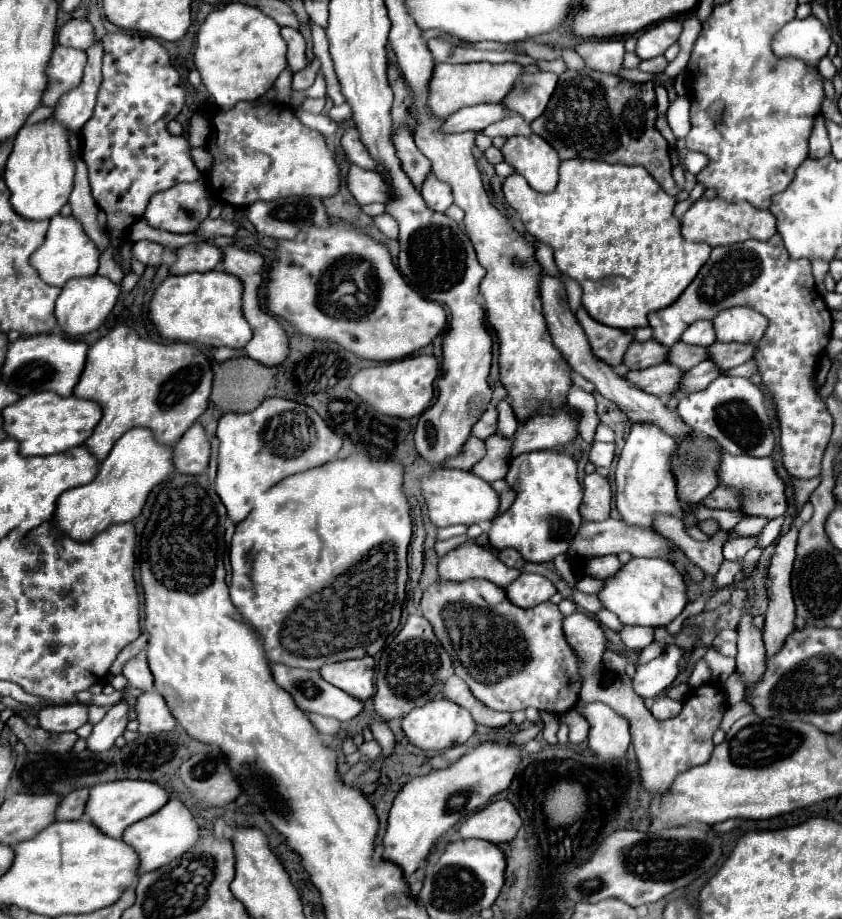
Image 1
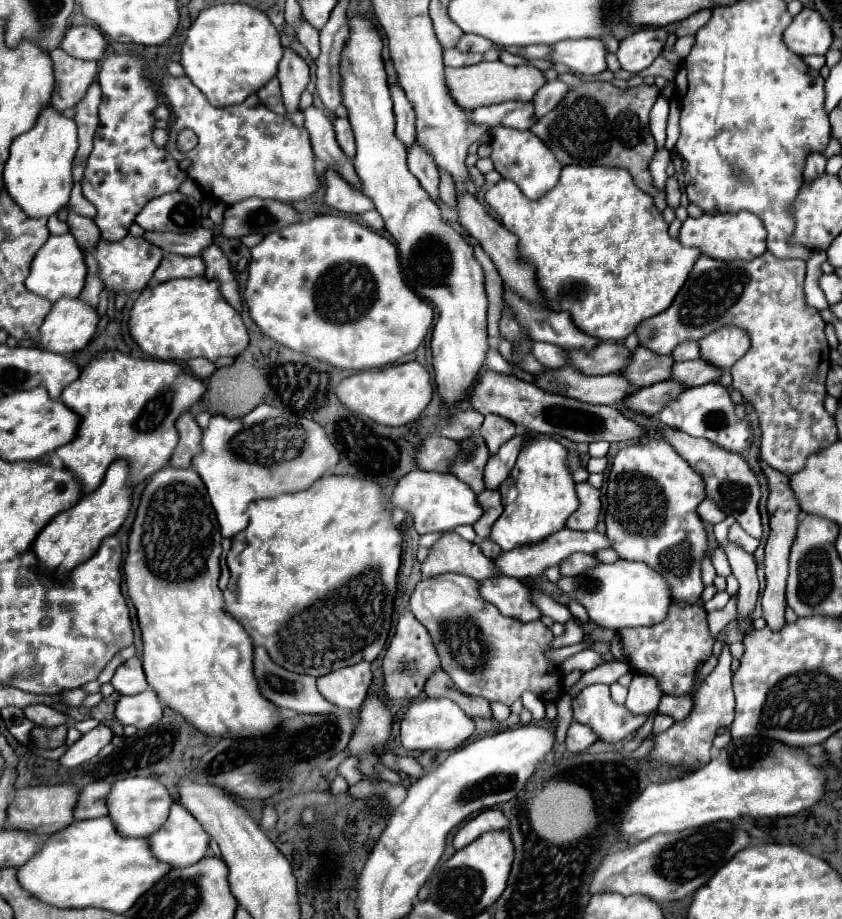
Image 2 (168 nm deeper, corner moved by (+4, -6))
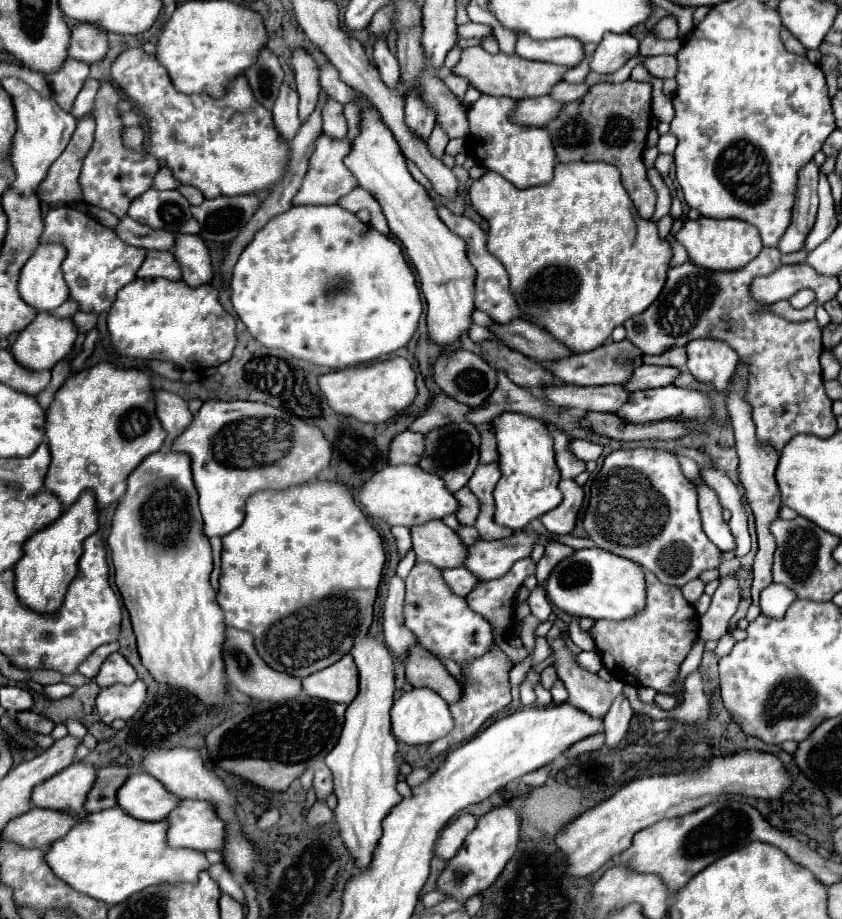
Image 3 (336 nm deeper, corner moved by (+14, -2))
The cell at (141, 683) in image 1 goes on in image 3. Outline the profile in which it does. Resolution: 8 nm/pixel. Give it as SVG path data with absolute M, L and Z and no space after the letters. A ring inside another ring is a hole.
M112 654L104 660L104 664L100 666L100 672L96 674L96 684L100 688L122 682L122 684L132 684L136 680L136 670L130 666L130 662L120 654Z

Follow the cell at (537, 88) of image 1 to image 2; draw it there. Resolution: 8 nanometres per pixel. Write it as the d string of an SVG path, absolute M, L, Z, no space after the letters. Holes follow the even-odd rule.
M550 80L550 82L546 82L546 84L534 94L534 98L532 98L536 118L542 118L546 112L550 112L550 110L562 100L562 96L566 94L566 90L568 90L568 86L566 86L564 82L560 82L560 80Z

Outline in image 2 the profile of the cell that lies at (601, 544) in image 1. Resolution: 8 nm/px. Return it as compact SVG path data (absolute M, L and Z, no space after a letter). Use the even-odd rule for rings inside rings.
M564 528L562 532L556 532L554 536L548 536L546 540L542 540L542 544L530 544L526 548L514 548L514 552L502 552L502 556L496 560L496 566L500 568L500 572L504 576L512 576L512 578L536 578L540 576L546 568L560 564L562 560L566 560L566 556L572 556L574 552L582 552L582 554L596 554L600 550L612 548L608 536L592 530L592 532L576 532L570 528Z

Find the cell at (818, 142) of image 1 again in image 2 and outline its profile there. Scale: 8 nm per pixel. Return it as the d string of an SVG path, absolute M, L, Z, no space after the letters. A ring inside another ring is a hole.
M810 154L806 158L806 168L804 168L804 178L814 180L818 174L824 172L826 166L826 156L824 154Z

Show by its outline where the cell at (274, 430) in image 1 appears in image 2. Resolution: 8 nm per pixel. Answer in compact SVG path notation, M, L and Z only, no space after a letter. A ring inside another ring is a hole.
M260 404L238 420L212 416L202 436L202 452L194 456L192 464L208 488L222 536L232 538L248 526L246 510L252 500L310 488L338 464L338 450L320 424Z

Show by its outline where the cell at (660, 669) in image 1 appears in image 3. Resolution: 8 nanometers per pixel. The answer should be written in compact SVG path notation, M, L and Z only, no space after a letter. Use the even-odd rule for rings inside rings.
M620 694L614 700L614 704L610 706L608 714L604 716L604 734L606 734L608 748L616 748L624 740L628 726L630 726L630 720L632 720L630 702L624 694Z

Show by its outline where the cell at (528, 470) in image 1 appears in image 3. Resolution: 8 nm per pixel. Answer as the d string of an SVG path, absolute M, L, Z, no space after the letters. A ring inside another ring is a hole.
M504 412L492 420L496 450L498 450L498 466L502 478L496 484L494 500L496 500L496 524L508 526L512 530L526 528L534 518L550 512L562 502L562 494L558 490L560 470L554 458L552 436L548 426L538 420L516 412Z

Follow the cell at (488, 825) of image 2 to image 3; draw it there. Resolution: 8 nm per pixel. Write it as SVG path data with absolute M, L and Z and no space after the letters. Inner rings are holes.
M462 814L460 818L456 818L454 822L450 822L442 832L440 838L434 846L434 854L442 860L450 860L456 856L456 852L460 850L464 838L474 830L476 826L476 818L472 814Z

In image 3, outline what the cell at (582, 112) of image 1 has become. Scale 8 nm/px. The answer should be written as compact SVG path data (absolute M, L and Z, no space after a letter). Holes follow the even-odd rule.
M626 80L624 84L600 82L592 86L584 98L564 104L560 116L546 126L552 134L552 142L560 162L598 160L614 164L620 170L622 184L642 218L652 218L656 208L656 190L652 188L646 166L642 162L646 134L650 130L650 102L652 84L648 82L634 80ZM596 100L598 112L592 112Z

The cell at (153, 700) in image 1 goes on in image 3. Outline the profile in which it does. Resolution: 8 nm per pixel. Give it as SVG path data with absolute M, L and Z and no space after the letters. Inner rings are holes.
M136 680L132 684L112 684L98 692L96 710L104 724L112 724L116 718L130 720L142 706L144 696L146 686L142 680Z

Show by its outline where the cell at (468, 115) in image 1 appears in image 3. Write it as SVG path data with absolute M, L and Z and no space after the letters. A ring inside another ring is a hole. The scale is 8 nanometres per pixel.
M550 94L540 98L526 98L518 102L512 120L526 126L544 126L548 120L552 120L552 116L556 116L556 112L560 112L562 106L564 102L552 100Z

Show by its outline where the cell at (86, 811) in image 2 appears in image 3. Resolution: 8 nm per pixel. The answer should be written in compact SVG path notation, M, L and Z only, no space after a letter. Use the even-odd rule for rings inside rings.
M126 766L100 768L98 780L84 804L86 812L100 812L100 810L116 806L116 792L120 790L120 784L124 784L124 780L128 780L130 774L132 774L132 770Z

